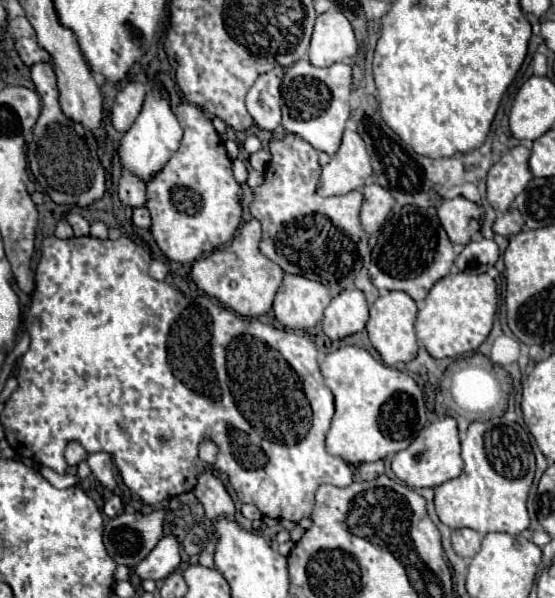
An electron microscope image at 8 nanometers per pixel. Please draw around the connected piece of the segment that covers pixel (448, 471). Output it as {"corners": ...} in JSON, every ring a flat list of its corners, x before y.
{"corners":[[447,416,443,420,437,420,429,426,425,426,419,436,407,446,405,450,397,452,393,456,391,468,395,476,405,482,411,488,437,488,447,480,457,478,463,472,463,460,461,460,461,448,459,448,459,434,457,434,457,422,455,418]]}

